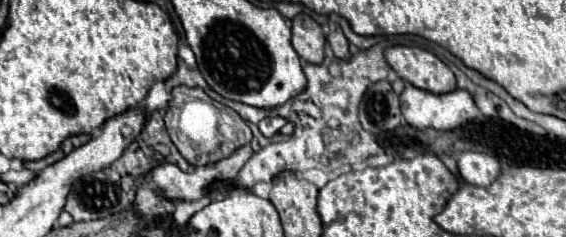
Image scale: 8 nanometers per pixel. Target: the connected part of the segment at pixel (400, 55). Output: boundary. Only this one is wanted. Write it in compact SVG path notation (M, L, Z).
M395 45L385 51L385 61L397 75L425 91L453 91L457 87L453 71L433 53L421 47L409 45Z

